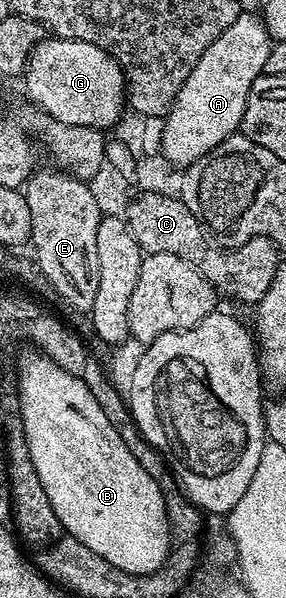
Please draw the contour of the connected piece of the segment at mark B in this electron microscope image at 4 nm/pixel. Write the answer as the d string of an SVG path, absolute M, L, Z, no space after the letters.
M20 350L19 357L17 355L19 415L33 468L62 530L70 538L81 541L81 545L89 545L97 557L105 557L109 565L117 565L125 573L158 572L168 562L172 548L169 499L159 488L160 480L145 473L138 459L129 453L128 446L105 417L97 398L75 371L61 368L43 351L28 350Z

